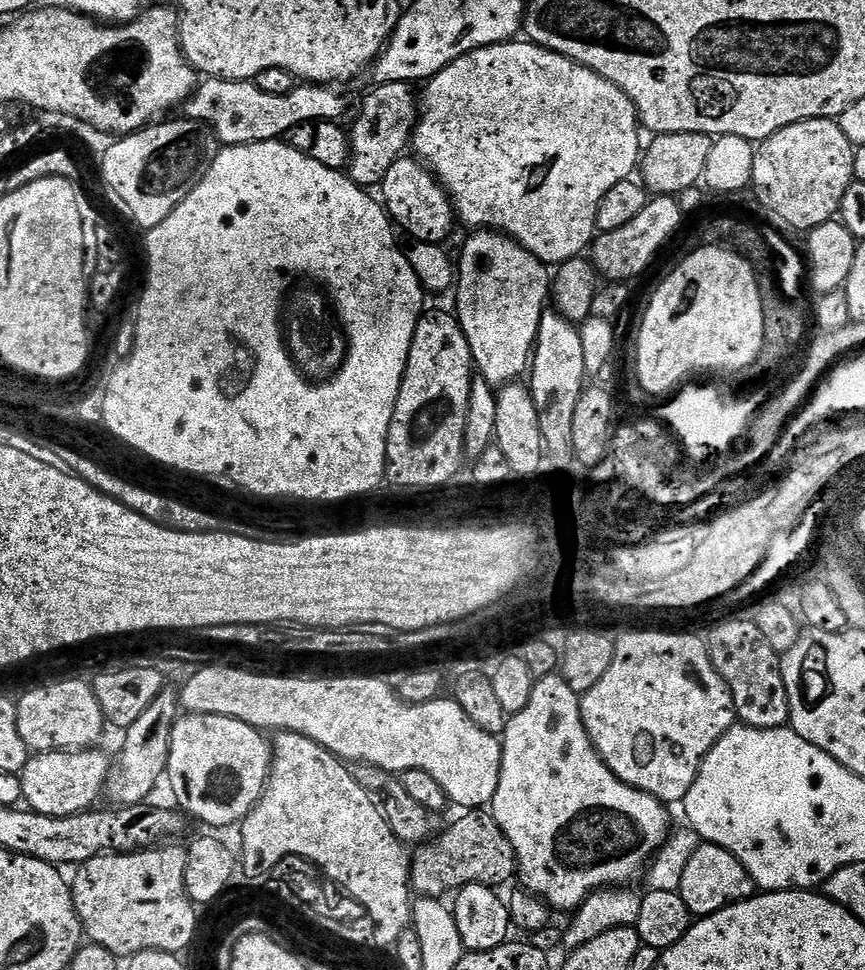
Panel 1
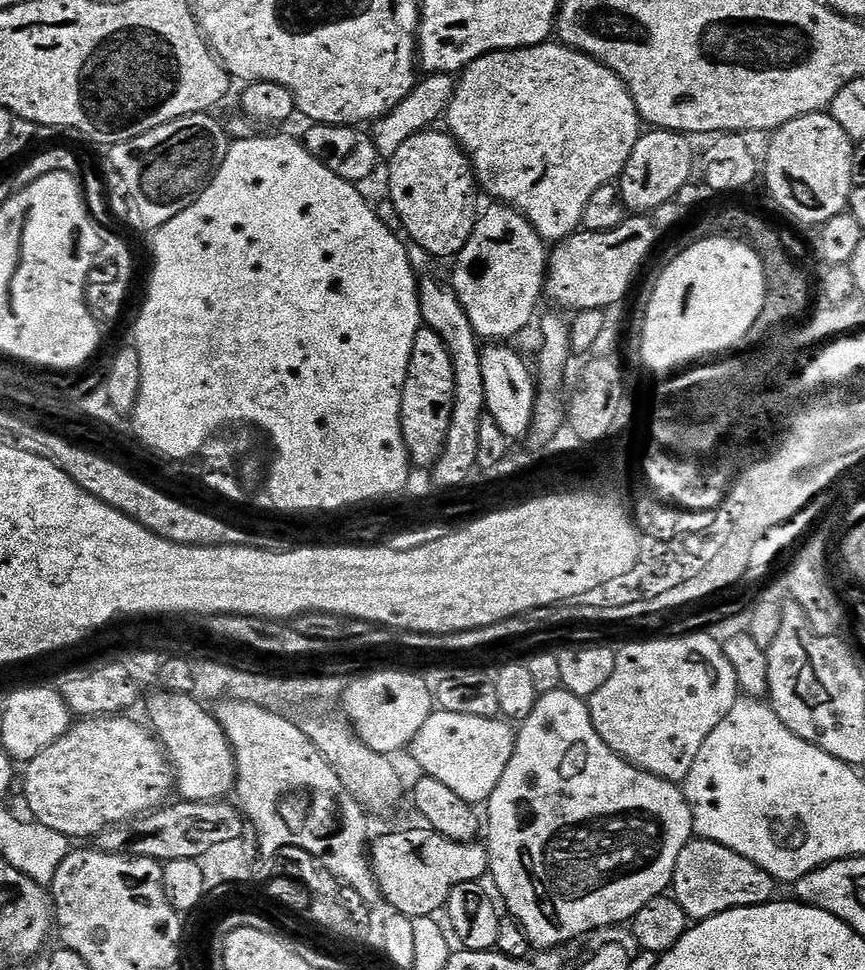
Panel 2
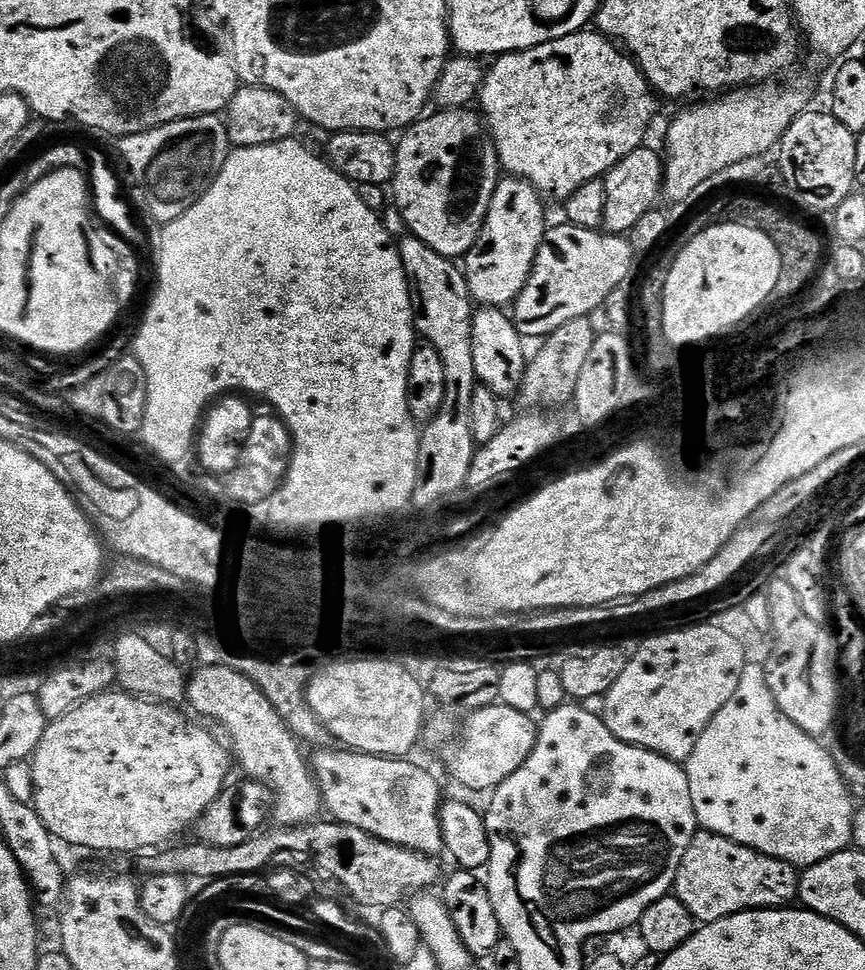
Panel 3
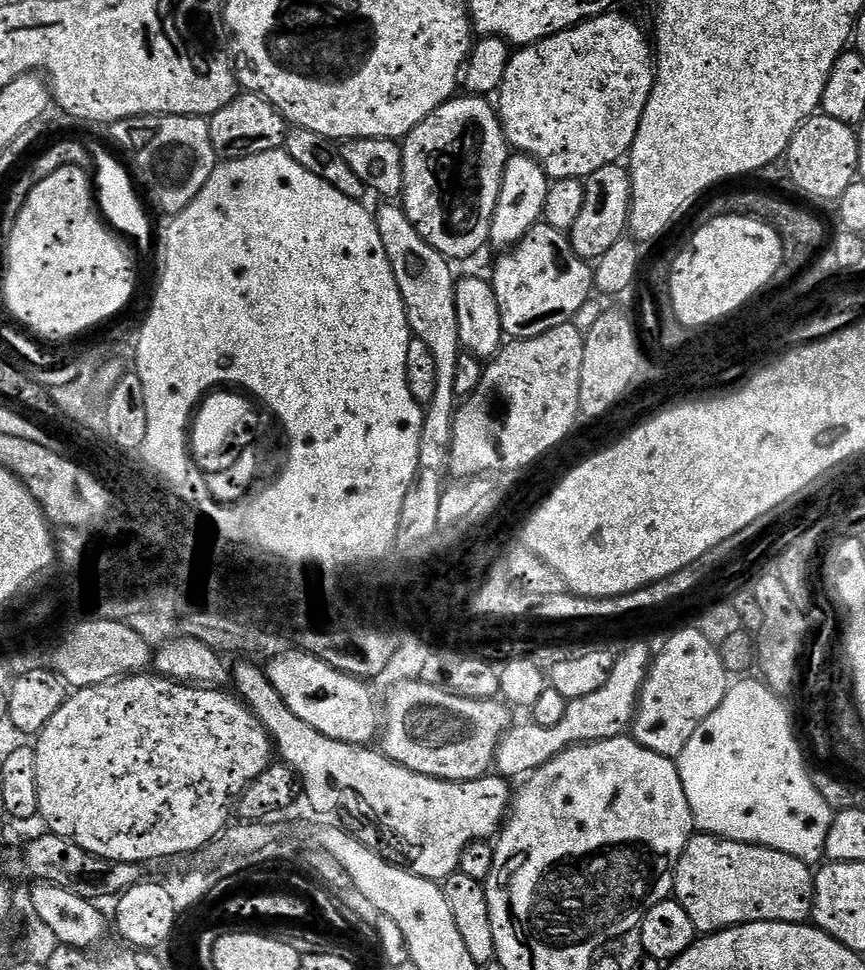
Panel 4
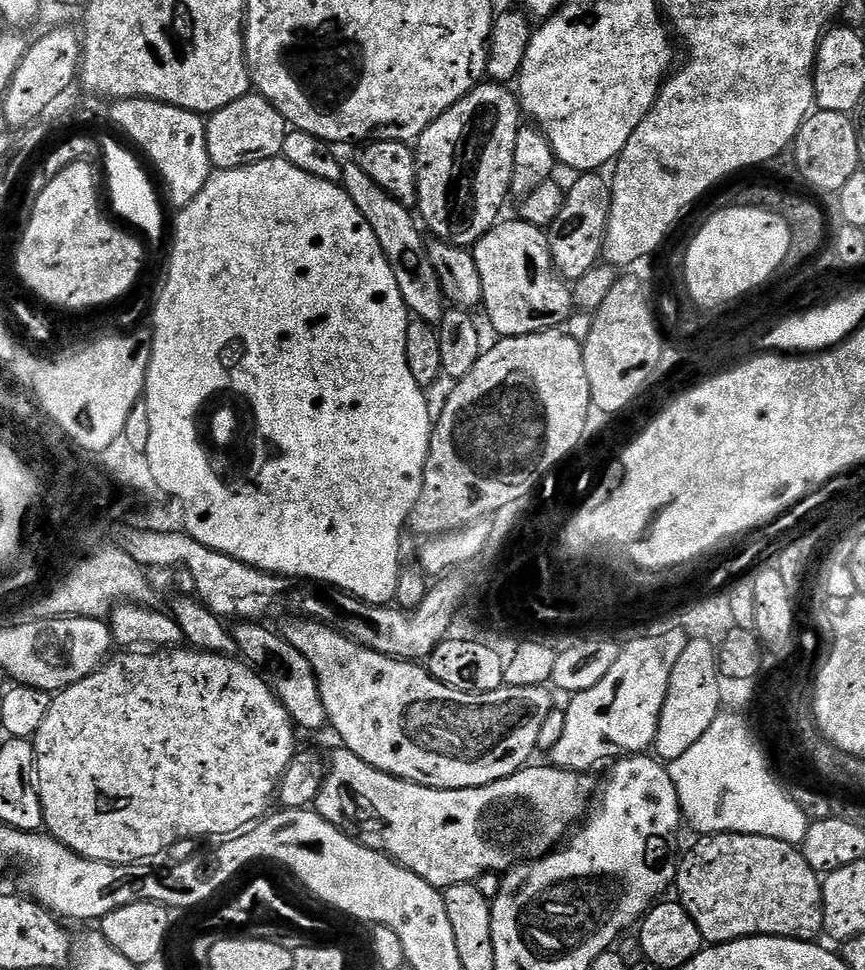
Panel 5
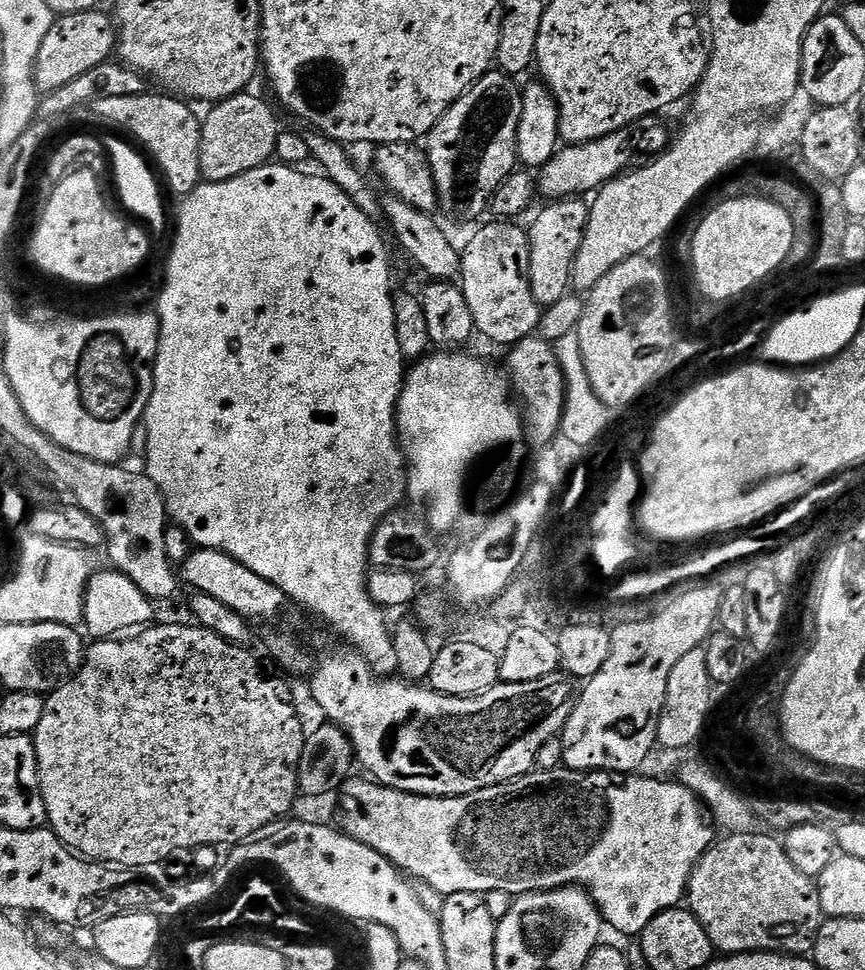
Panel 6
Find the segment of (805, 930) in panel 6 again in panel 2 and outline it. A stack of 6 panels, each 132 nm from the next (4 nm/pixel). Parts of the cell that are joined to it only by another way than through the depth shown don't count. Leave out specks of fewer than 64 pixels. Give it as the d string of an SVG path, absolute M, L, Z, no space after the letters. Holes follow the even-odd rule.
M694 838L684 847L682 854L678 854L678 862L674 862L670 892L689 921L699 922L726 910L770 904L777 895L776 888L778 882L775 878L766 874L762 866L750 862L750 858L742 858L742 854L718 842Z

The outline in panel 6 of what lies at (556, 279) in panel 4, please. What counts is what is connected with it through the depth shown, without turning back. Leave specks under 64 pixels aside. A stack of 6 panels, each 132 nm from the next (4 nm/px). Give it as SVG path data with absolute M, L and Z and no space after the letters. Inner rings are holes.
M492 220L476 231L461 249L458 283L470 307L476 332L490 341L511 346L531 337L539 327L542 310L530 290L527 231L508 220Z

